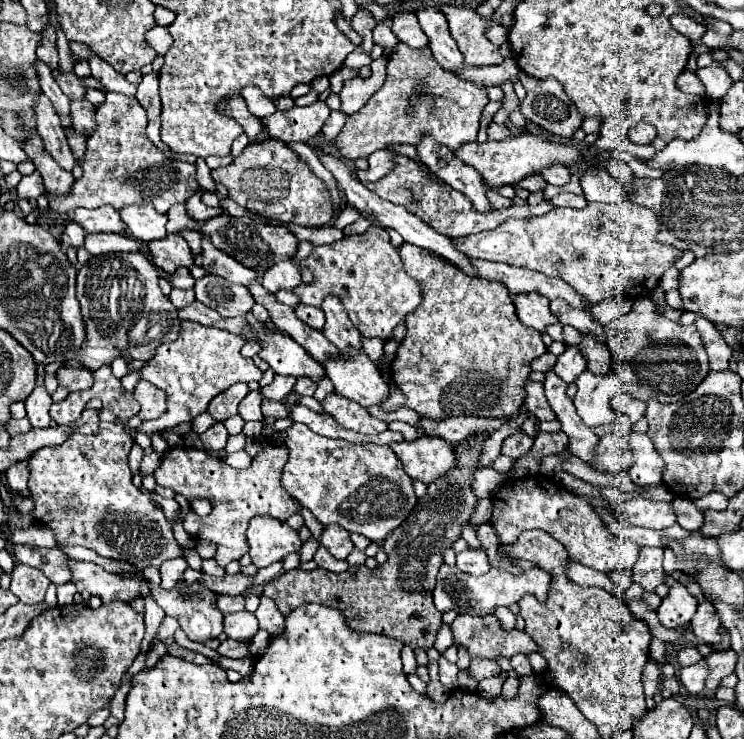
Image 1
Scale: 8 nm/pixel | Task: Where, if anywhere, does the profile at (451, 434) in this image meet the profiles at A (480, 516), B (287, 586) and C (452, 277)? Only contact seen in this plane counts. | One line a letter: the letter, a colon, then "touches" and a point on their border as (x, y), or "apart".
A: apart
B: touches (472, 435)
C: touches (465, 415)

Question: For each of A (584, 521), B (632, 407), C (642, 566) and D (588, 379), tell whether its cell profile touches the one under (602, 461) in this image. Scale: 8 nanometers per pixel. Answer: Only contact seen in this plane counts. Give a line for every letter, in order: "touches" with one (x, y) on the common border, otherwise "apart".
A: apart
B: apart
C: apart
D: touches (622, 438)

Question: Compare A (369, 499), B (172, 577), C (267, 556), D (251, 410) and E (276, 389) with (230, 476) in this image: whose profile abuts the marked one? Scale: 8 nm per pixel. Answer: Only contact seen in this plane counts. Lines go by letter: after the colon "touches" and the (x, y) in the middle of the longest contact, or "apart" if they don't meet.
A: touches (282, 472)
B: apart
C: touches (249, 522)
D: apart
E: apart

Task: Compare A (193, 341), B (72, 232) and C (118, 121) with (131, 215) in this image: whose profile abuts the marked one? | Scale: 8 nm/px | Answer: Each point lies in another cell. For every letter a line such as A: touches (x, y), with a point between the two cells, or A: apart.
A: apart
B: apart
C: touches (144, 204)

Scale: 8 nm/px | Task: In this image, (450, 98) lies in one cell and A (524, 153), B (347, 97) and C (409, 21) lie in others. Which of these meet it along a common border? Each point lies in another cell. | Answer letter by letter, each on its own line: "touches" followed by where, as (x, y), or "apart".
A: touches (463, 143)
B: touches (377, 90)
C: touches (412, 47)

